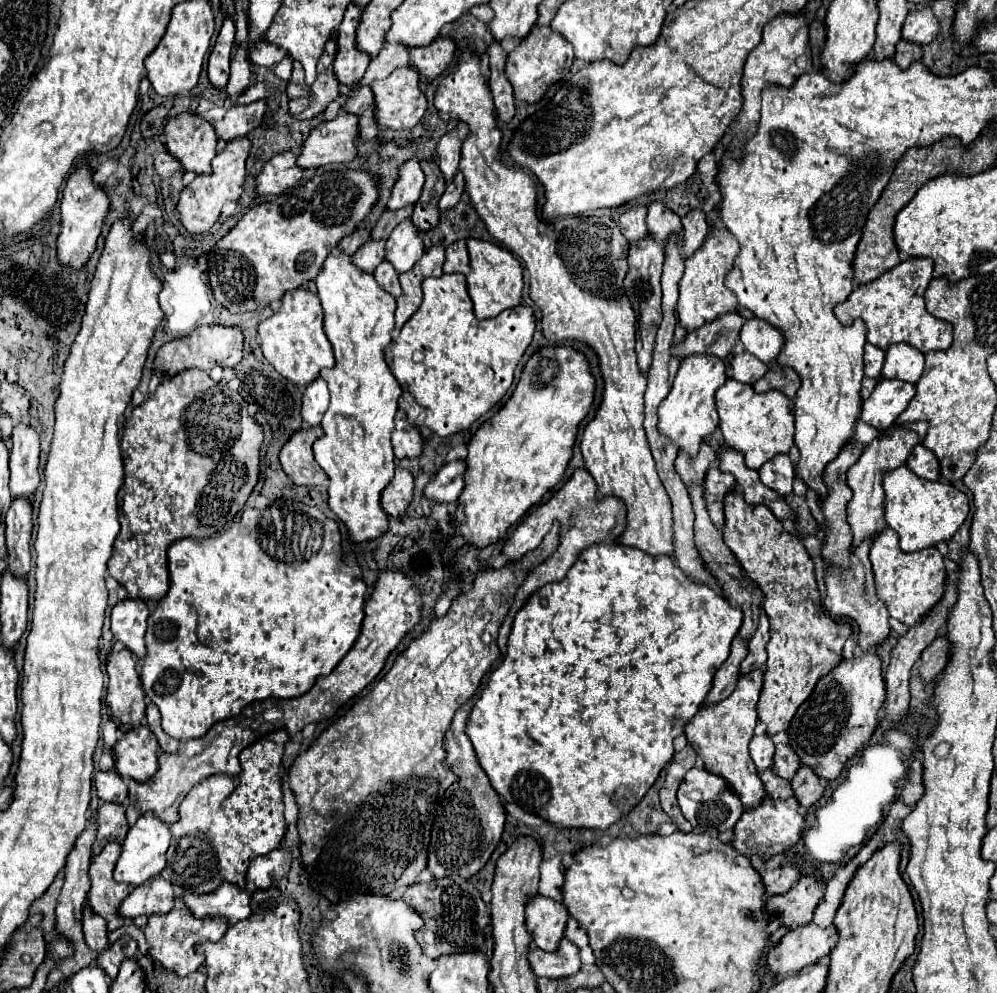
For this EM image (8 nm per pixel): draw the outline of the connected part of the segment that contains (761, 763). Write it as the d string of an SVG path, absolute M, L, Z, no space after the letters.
M761 733L761 735L755 735L751 739L751 745L749 745L749 753L751 753L751 759L757 767L757 773L761 775L765 769L771 767L773 763L773 741L769 735Z

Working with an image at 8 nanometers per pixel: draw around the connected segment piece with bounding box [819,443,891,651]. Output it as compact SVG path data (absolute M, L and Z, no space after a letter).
M845 445L845 449L837 455L835 461L831 461L825 469L825 485L829 487L827 497L823 497L819 501L821 511L825 515L825 541L823 541L823 559L827 563L825 569L825 585L827 585L827 597L825 597L825 609L829 611L829 615L839 617L839 619L847 619L857 623L859 627L859 637L857 637L857 645L863 651L871 651L875 647L879 647L891 633L889 629L889 613L887 607L877 599L875 595L875 581L873 581L873 571L871 571L871 563L869 563L869 547L871 541L861 543L857 549L851 551L851 527L847 523L847 503L851 499L851 489L847 485L847 469L859 459L861 455L861 447L859 445Z

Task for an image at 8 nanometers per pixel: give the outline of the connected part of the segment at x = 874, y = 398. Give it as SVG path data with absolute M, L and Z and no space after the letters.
M879 379L875 391L863 403L861 419L879 431L885 431L905 411L913 395L913 383L901 383L899 379Z

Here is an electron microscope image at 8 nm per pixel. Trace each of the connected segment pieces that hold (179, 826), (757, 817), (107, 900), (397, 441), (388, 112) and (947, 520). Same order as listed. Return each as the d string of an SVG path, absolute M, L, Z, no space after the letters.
M285 729L273 733L275 741L261 737L241 751L239 775L213 775L203 779L181 801L179 821L171 825L177 849L163 873L173 885L197 895L213 893L223 881L245 887L249 863L281 845L285 835L281 757L289 735Z
M765 797L757 807L747 807L743 811L741 819L733 827L733 839L729 845L745 857L759 855L761 859L769 859L777 853L791 849L801 839L803 829L805 829L805 819L803 819L799 803L793 797L789 797L785 801L781 801L781 799L773 801L773 799Z
M107 843L101 855L93 857L89 877L91 877L91 891L89 891L89 903L97 915L101 915L107 921L109 931L119 929L127 923L127 919L119 917L119 905L129 895L127 883L117 883L113 879L113 867L117 863L121 845Z
M399 411L397 417L395 417L395 431L393 431L391 443L393 443L395 457L411 459L411 457L419 457L421 455L425 439L423 439L421 431L407 421L403 411Z
M403 67L393 71L387 79L375 79L371 85L373 97L375 97L375 119L379 127L389 127L389 129L413 129L425 109L427 109L427 99L423 91L419 89L419 73L411 67Z
M905 465L891 473L885 473L885 521L899 535L899 547L905 553L921 551L925 547L937 545L939 541L949 541L969 513L967 495L943 481L925 481L913 475Z

